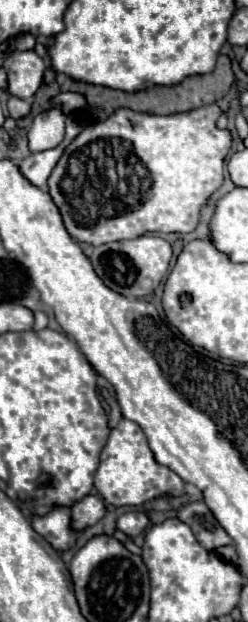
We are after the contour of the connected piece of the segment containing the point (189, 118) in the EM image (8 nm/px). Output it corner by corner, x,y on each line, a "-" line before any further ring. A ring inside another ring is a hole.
202,106
190,112
180,112
180,114
168,114
168,116
156,116
156,114
146,114
146,112
134,112
128,108
120,108
116,110
112,116
108,116
102,122
94,122
92,126
84,128
70,146
66,146
62,158
58,160
58,164
54,166
50,178
48,178
48,192
54,198
56,206
60,208
60,214
64,218
66,230
68,234
78,240
78,242
88,242
92,246
100,246
106,242
114,242
114,240
126,240
126,238
138,238
146,232
192,232
198,224
200,218
200,208
206,204
206,200
210,198
210,194
214,190
218,190
222,186
224,180
224,160
230,152
232,146
232,138
228,130
220,130
216,128
216,118
220,116
220,108
218,106

